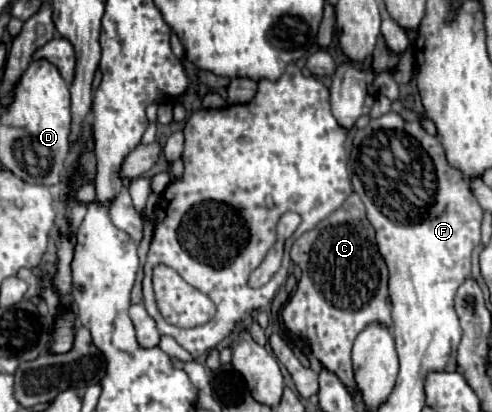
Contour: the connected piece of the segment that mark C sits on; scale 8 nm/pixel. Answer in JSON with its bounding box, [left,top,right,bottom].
[283,194,393,392]

